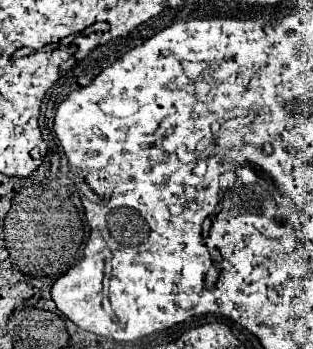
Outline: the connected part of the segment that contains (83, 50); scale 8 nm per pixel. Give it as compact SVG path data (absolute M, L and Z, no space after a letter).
M110 30L105 33L92 33L86 37L78 36L73 42L78 50L74 57L79 61L83 60L93 49L108 43L106 38L110 38Z

